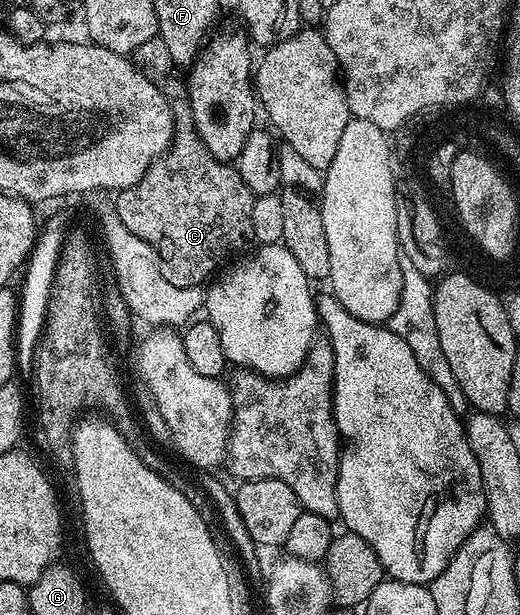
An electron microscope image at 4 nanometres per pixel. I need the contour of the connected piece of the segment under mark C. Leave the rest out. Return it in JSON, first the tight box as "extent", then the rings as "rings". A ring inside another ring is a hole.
{"extent":[115,37,255,287],"rings":[[[159,37],[143,41],[131,58],[143,77],[150,79],[171,101],[173,142],[135,185],[116,192],[115,214],[135,237],[155,249],[163,277],[167,277],[171,285],[201,287],[214,278],[216,267],[224,268],[246,250],[245,242],[250,242],[253,233],[251,205],[255,196],[232,162],[224,163],[211,157],[207,145],[203,145],[195,129],[186,84],[177,83],[173,76],[175,65],[167,45],[163,45]]]}

